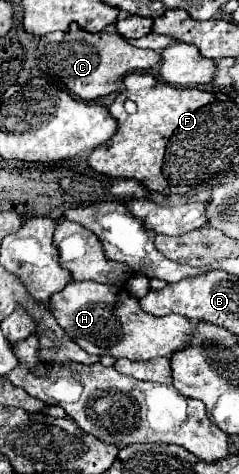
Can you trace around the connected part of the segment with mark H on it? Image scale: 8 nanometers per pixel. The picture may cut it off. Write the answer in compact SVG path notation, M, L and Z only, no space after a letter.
M70 281L62 291L54 293L48 311L56 317L58 325L72 341L96 357L112 355L118 359L126 357L134 361L168 357L186 347L194 331L194 323L190 319L182 315L154 317L142 313L138 299L132 297L126 289L94 281Z

